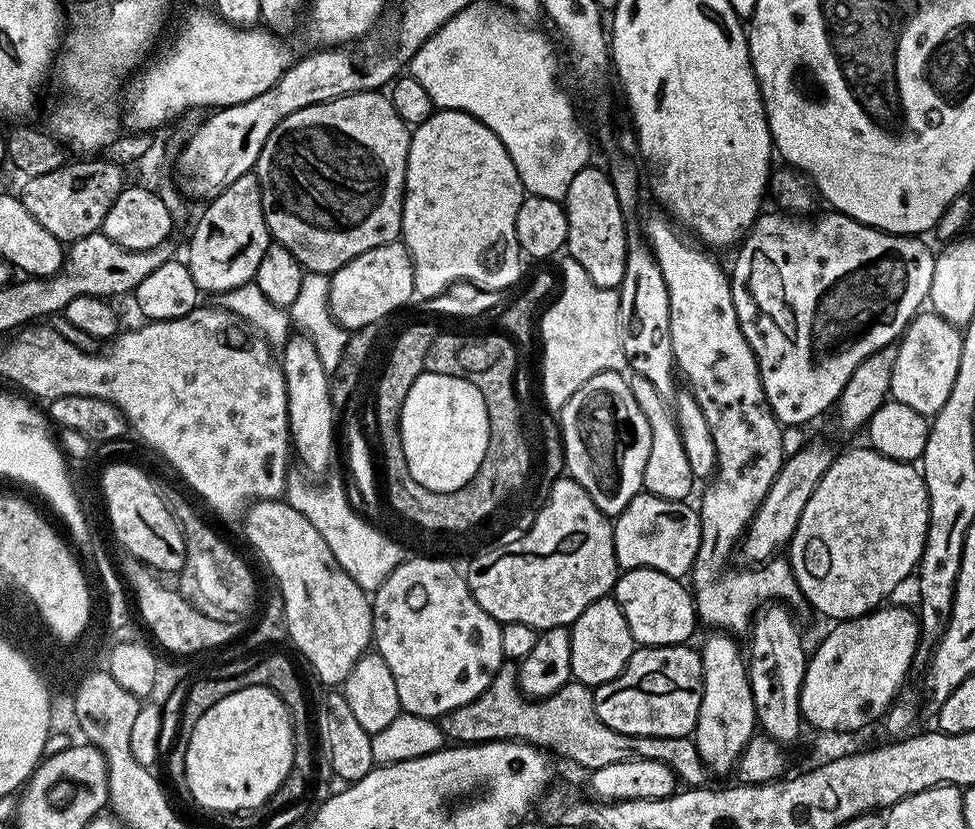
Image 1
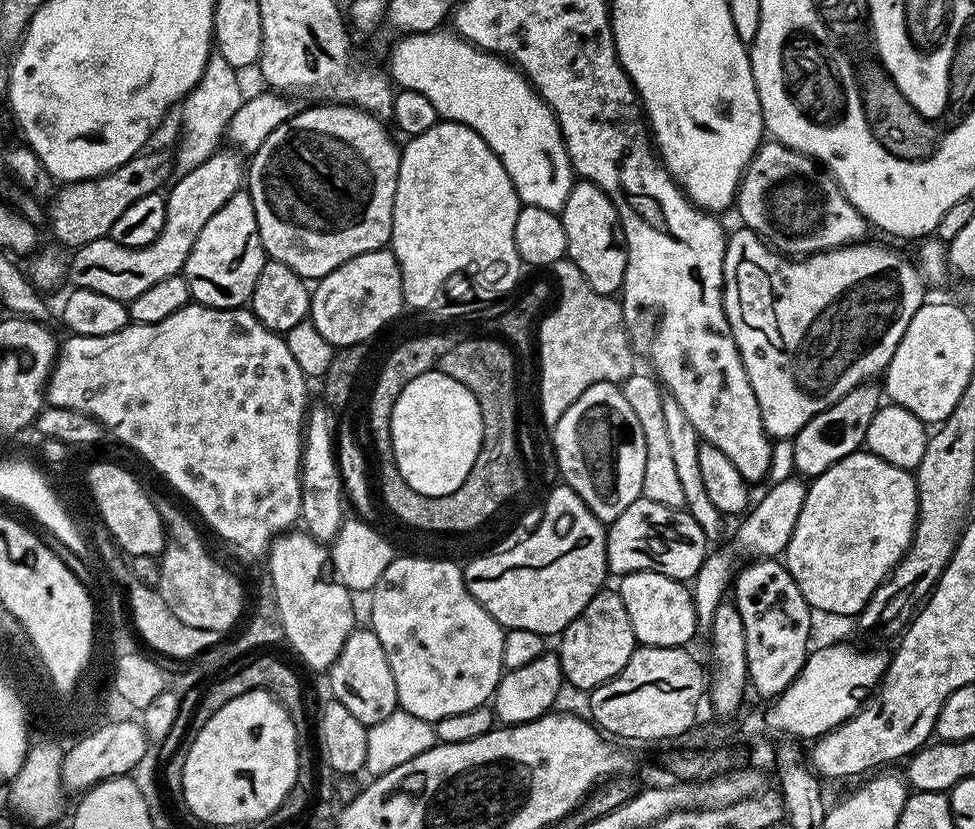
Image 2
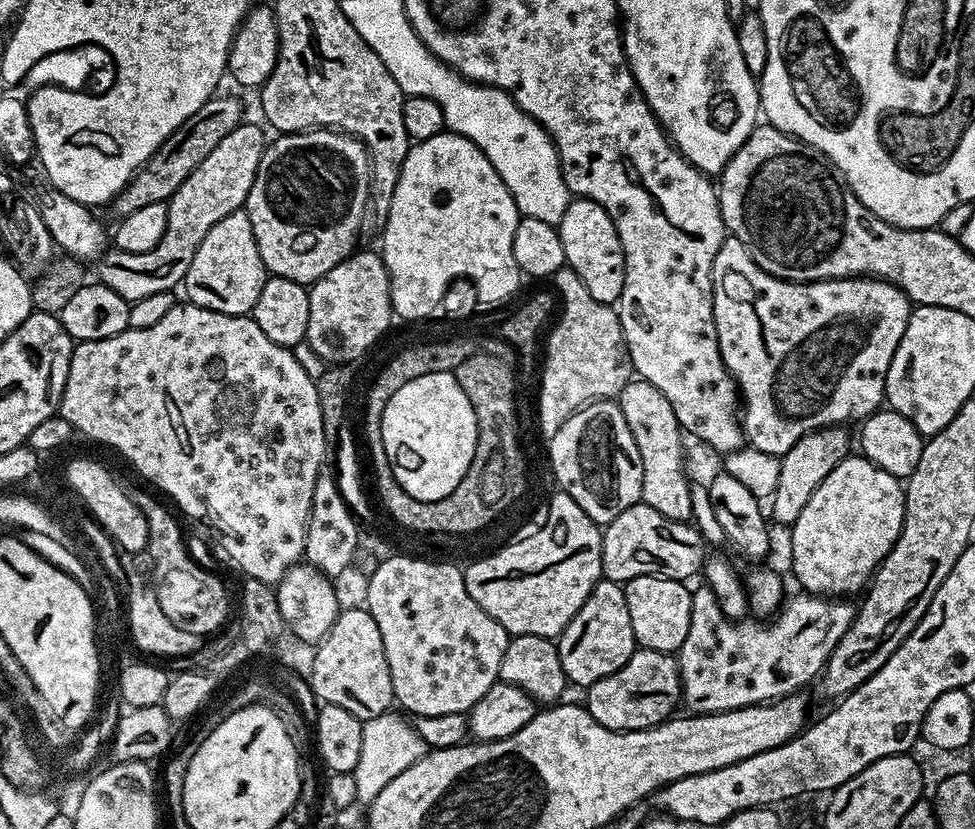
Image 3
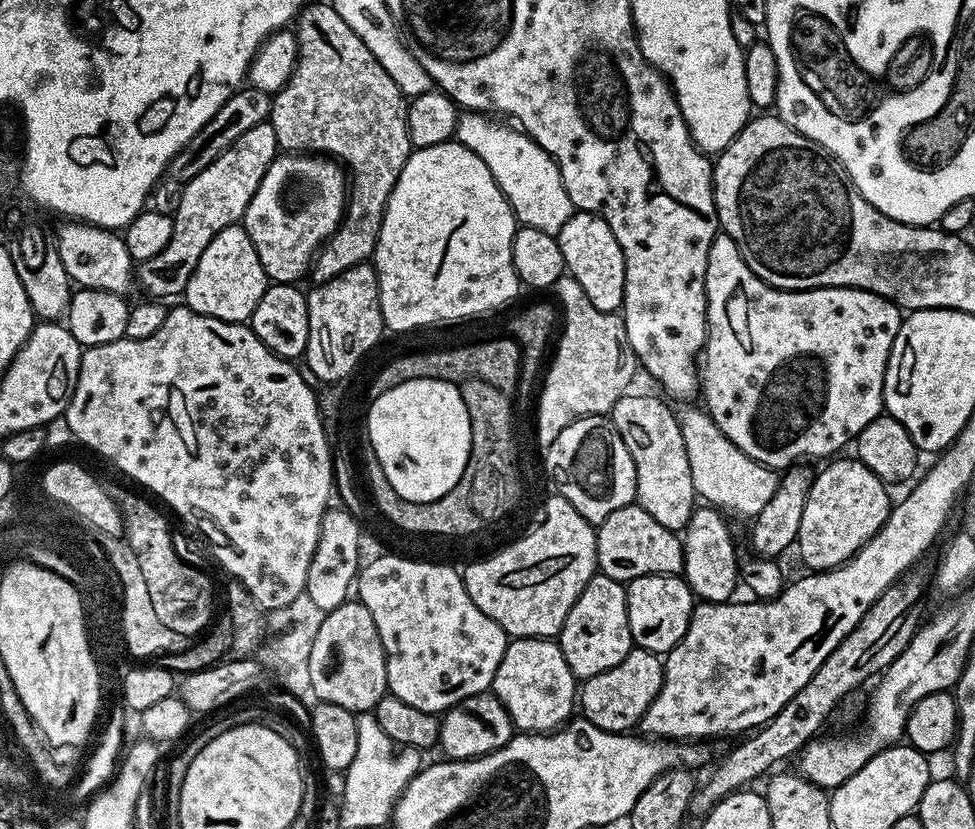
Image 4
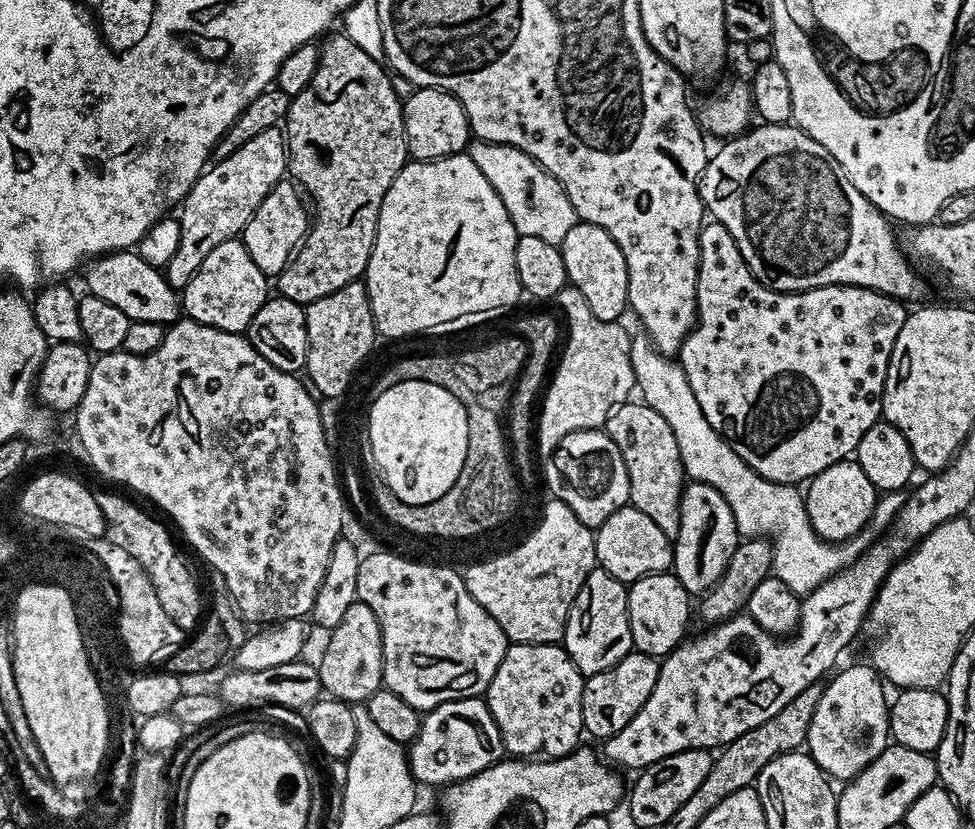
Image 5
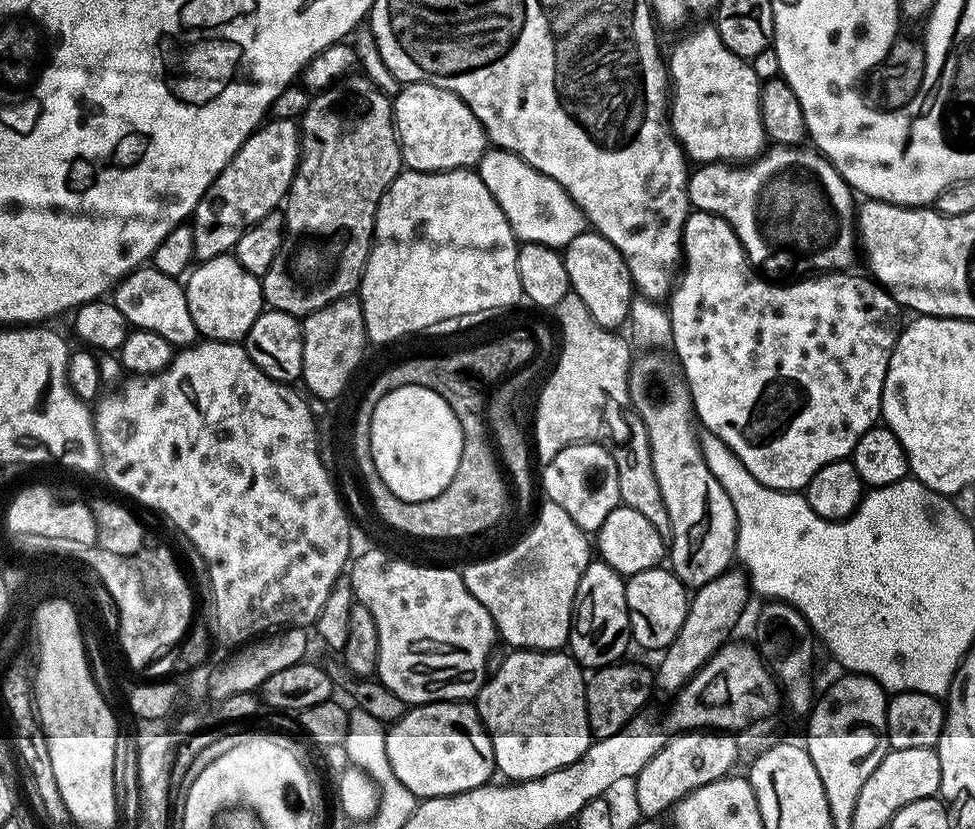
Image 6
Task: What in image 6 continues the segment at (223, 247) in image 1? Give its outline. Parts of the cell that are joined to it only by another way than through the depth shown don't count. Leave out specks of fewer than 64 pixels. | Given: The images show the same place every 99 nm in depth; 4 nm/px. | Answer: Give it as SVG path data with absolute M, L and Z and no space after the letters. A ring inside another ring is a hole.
M234 254L199 261L187 273L184 293L190 318L194 318L196 331L205 340L243 341L266 308L261 277L250 274Z

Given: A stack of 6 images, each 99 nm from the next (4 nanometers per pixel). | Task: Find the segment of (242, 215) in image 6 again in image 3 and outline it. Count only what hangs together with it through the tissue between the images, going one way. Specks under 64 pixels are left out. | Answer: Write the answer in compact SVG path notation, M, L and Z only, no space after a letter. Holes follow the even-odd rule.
M241 122L231 130L230 134L202 159L201 164L167 201L166 230L158 246L142 254L119 250L105 251L95 265L96 272L100 275L97 276L99 283L114 290L123 300L129 302L150 298L150 294L179 289L186 278L186 270L190 270L190 262L194 262L194 254L198 254L198 246L202 246L202 238L206 238L210 229L216 223L222 222L226 214L239 212L247 205L250 186L254 186L258 162L262 162L266 147L265 129L261 128L256 124Z

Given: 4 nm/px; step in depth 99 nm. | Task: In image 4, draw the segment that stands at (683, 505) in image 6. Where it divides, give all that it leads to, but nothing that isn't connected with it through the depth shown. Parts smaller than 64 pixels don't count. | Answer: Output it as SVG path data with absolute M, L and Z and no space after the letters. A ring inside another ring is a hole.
M700 506L692 513L682 533L684 542L683 579L688 581L693 597L710 604L726 604L733 599L738 588L738 555L728 533L728 524L712 506Z

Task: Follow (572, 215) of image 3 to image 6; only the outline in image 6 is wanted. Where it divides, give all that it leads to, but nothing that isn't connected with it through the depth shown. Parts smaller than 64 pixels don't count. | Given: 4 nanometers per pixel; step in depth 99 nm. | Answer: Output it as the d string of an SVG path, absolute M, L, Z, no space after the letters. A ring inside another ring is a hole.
M585 230L563 249L562 255L571 291L586 302L594 322L603 328L619 329L619 324L629 319L634 299L632 275L620 251L599 232Z

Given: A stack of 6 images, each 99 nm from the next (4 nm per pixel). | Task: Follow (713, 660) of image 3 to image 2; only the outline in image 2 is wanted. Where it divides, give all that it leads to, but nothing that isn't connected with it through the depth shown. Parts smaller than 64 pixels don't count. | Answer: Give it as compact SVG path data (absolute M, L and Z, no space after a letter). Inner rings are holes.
M800 478L777 480L771 487L772 489L757 504L755 501L749 507L746 515L739 521L741 524L736 528L732 548L722 552L709 551L708 555L704 557L698 574L692 577L690 591L696 607L697 625L711 625L714 610L718 610L718 606L725 599L724 591L727 593L733 587L734 573L741 561L751 562L776 558L787 549L790 538L794 534L794 526L798 526L798 514L802 514L802 502L806 498L808 489L805 481Z

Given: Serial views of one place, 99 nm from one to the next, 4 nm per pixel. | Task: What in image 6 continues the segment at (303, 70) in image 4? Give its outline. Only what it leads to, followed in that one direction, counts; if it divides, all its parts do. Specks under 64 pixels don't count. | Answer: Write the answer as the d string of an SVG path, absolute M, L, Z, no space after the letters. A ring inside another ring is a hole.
M363 74L349 75L335 86L315 93L303 116L299 118L298 127L300 129L300 161L288 191L286 203L282 208L284 237L280 243L280 249L274 254L274 262L270 262L270 270L266 270L266 274L262 277L262 283L264 285L264 302L268 308L282 310L291 316L303 318L314 310L322 310L322 306L326 306L330 302L351 297L359 289L360 277L364 275L364 267L368 261L368 251L372 249L372 231L376 229L376 211L380 205L380 199L390 186L390 182L394 182L394 178L400 175L402 161L400 144L396 140L396 123L392 117L392 100L379 88L375 88L372 81Z

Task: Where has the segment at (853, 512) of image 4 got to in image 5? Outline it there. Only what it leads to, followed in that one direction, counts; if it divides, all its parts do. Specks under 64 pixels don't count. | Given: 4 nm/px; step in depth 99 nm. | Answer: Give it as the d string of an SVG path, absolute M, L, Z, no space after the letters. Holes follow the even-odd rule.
M849 458L839 460L834 466L822 470L807 481L803 497L810 526L823 540L843 542L861 535L869 527L872 511L876 508L878 490L874 482L866 478L862 466L858 466L855 459Z

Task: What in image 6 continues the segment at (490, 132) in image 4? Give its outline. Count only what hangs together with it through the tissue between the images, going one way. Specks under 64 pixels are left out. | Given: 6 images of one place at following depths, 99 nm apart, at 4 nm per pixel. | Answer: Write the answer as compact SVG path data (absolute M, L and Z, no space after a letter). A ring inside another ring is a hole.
M489 147L479 162L478 171L482 182L486 182L486 190L490 190L490 194L494 194L494 202L498 202L502 214L506 214L517 241L525 244L545 244L551 248L563 250L568 247L570 242L574 242L578 233L585 231L584 216L580 212L579 206L570 198L570 194L566 194L566 190L562 190L562 186L558 186L558 182L554 182L554 178L534 170L534 166L526 163L521 156L515 156L505 148Z

